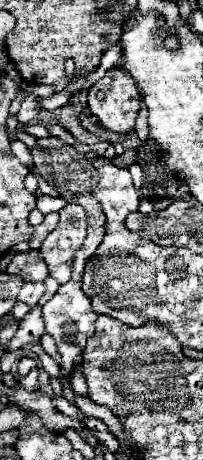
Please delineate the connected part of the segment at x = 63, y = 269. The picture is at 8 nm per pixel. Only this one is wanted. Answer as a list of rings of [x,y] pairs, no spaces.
[[[68,204],[60,210],[58,228],[44,240],[40,252],[48,272],[64,284],[70,280],[74,252],[86,236],[86,214],[78,204]]]

